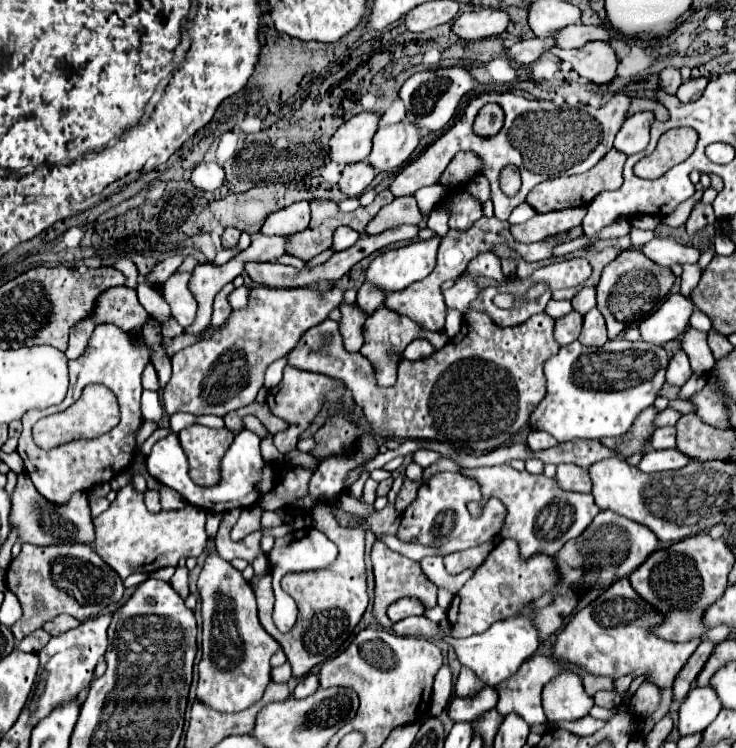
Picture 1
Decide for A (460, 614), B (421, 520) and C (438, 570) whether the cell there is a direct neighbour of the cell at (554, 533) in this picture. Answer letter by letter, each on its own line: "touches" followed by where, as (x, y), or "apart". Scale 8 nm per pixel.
A: touches (519, 549)
B: touches (503, 505)
C: apart

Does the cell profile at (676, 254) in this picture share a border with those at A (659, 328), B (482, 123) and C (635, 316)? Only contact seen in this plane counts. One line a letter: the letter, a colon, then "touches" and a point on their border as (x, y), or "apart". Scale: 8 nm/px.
A: apart
B: apart
C: touches (651, 259)

